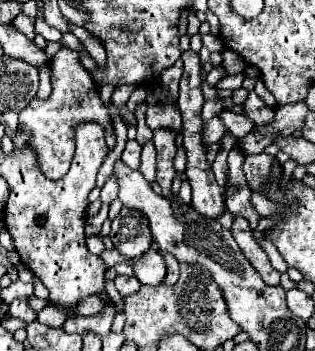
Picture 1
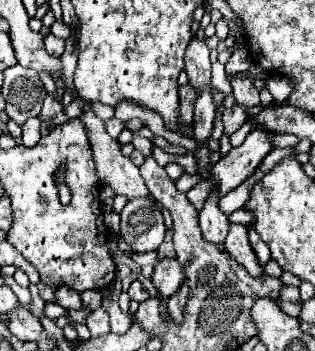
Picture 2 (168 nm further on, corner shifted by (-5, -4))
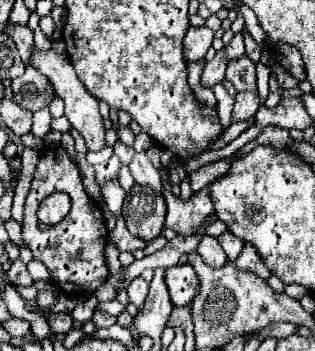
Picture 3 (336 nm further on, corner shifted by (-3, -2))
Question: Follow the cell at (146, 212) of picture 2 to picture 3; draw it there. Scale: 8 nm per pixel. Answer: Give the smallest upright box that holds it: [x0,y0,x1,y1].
[123,184,165,240]

